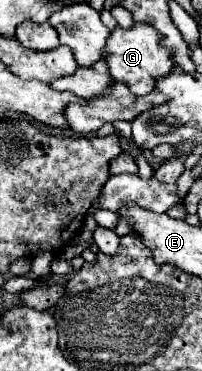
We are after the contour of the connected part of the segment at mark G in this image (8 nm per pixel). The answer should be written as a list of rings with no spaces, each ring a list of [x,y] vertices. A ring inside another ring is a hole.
[[[133,23],[131,29],[123,29],[117,25],[107,39],[105,57],[103,57],[107,61],[111,79],[125,83],[133,95],[145,95],[145,93],[153,91],[155,79],[173,71],[173,67],[175,67],[171,61],[169,49],[159,47],[159,39],[161,39],[161,35],[157,29],[153,29],[153,25]]]

